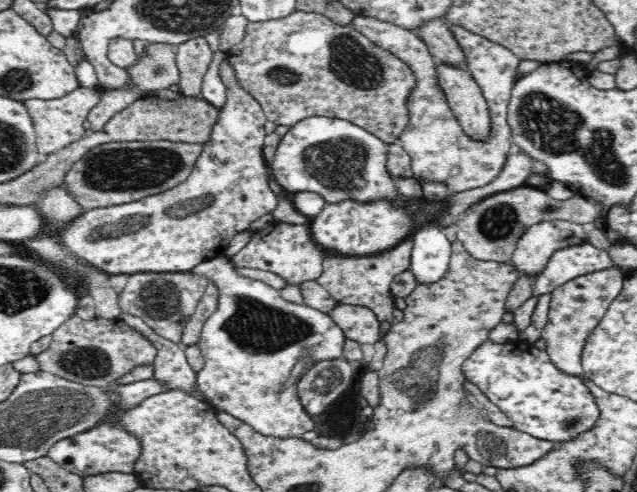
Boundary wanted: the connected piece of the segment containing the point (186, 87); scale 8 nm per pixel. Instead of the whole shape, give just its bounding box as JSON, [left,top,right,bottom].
[175,37,213,96]

